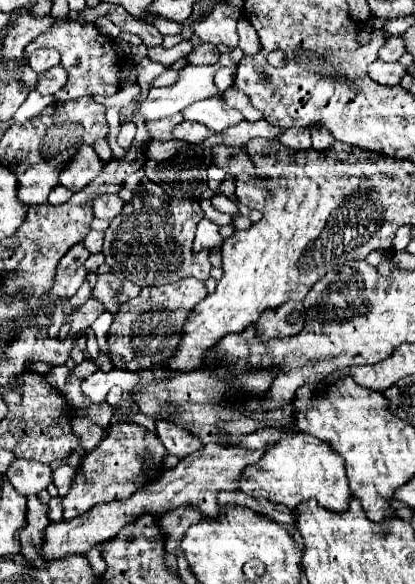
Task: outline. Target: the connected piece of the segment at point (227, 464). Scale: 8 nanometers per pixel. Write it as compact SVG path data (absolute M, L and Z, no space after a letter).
M207 444L199 452L193 452L191 456L179 460L179 464L173 470L165 470L159 480L143 486L131 498L109 502L109 504L97 504L73 520L51 522L45 530L41 552L47 560L57 560L63 558L65 554L77 554L77 552L85 554L95 544L115 538L123 526L135 522L143 512L155 516L157 512L165 514L177 506L199 506L203 514L217 516L219 512L223 512L223 506L217 502L217 492L239 490L239 476L243 474L243 468L257 464L261 456L263 450L245 450L239 446Z

